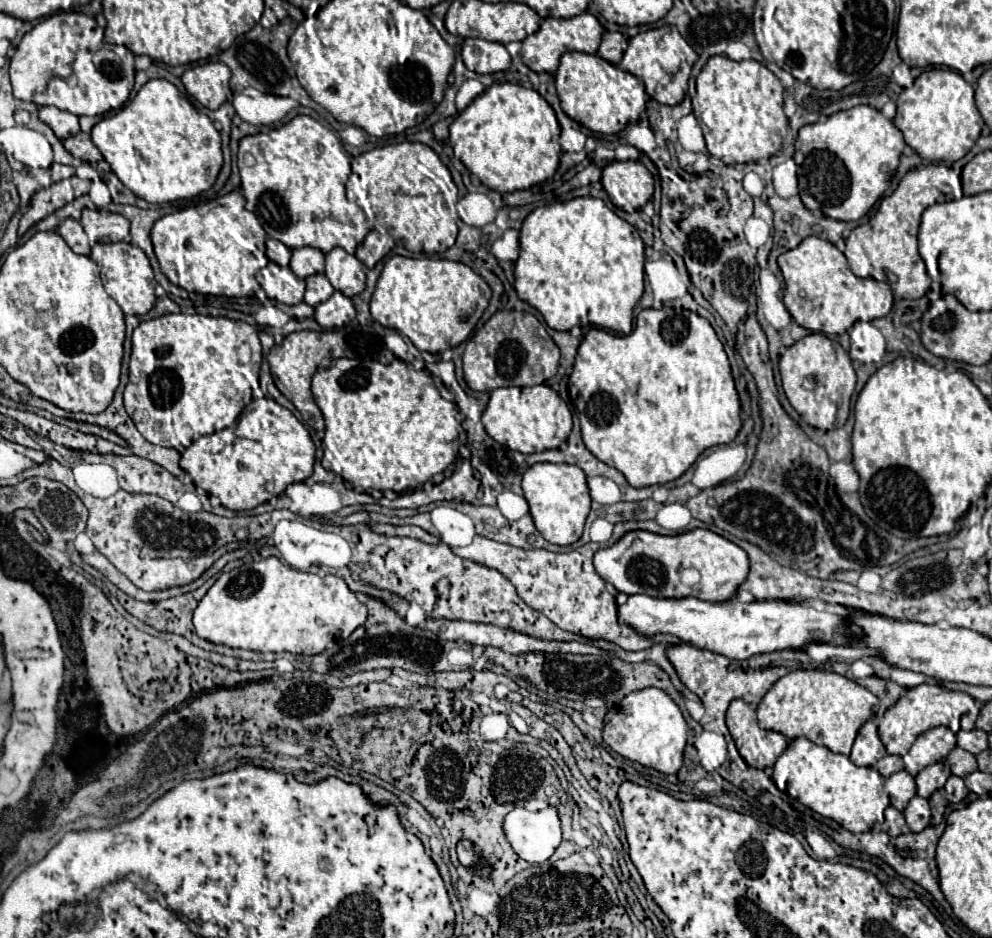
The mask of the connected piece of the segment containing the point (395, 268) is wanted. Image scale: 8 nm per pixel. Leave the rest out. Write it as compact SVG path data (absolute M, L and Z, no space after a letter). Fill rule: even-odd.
M394 255L380 273L370 301L370 313L380 325L406 335L418 351L442 353L462 343L474 331L488 301L488 283L464 263Z

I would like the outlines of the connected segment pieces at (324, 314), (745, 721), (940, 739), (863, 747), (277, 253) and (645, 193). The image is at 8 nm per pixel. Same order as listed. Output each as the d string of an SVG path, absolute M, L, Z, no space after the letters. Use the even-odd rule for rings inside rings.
M334 291L334 295L328 301L316 305L314 319L324 329L338 329L348 325L354 319L354 315L356 315L356 309L352 305L352 299L340 291Z
M742 699L730 703L726 723L740 755L750 767L772 767L788 747L788 739L782 733L760 729L756 709Z
M934 727L922 733L904 757L904 767L910 775L918 775L924 767L946 759L956 747L956 735L948 727Z
M866 721L860 731L858 737L854 741L850 759L854 765L864 765L864 767L874 767L878 759L886 757L886 749L878 737L878 725L874 721Z
M266 239L266 255L270 261L276 261L278 265L288 265L292 257L292 249L288 249L284 243L276 239Z
M640 161L606 163L602 171L602 185L610 201L628 213L642 209L654 193L652 173Z

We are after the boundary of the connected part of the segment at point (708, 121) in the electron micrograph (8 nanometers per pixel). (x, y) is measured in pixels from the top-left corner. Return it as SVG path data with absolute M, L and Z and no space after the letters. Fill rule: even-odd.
M714 55L708 59L695 82L692 113L704 131L706 147L712 157L736 165L770 159L782 149L782 141L788 133L784 87L768 67L754 59L732 61L724 55Z

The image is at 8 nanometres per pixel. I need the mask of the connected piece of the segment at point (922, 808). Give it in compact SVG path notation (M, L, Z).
M912 797L908 807L904 809L904 817L906 817L906 825L910 827L910 831L920 833L922 829L926 829L930 825L930 805L928 799L924 797Z

